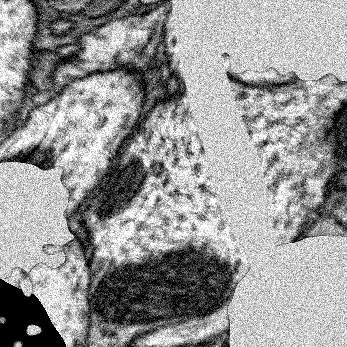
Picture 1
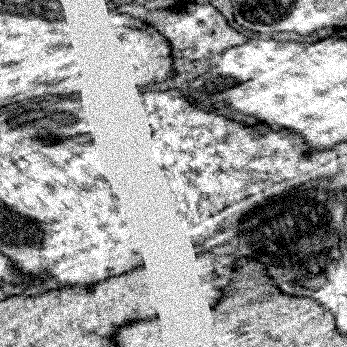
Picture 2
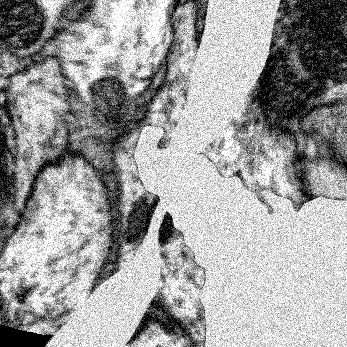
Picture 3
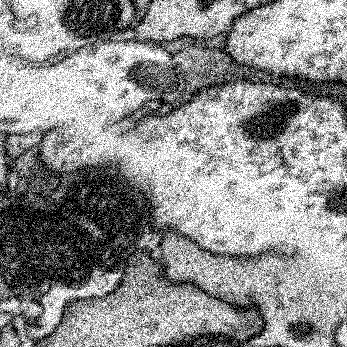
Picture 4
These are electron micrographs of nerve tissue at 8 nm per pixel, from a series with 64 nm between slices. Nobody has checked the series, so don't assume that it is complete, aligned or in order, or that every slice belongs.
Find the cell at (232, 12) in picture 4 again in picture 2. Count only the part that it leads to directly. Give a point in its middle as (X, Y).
(191, 32)

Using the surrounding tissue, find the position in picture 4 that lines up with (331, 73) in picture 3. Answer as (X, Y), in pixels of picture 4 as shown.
(80, 264)

